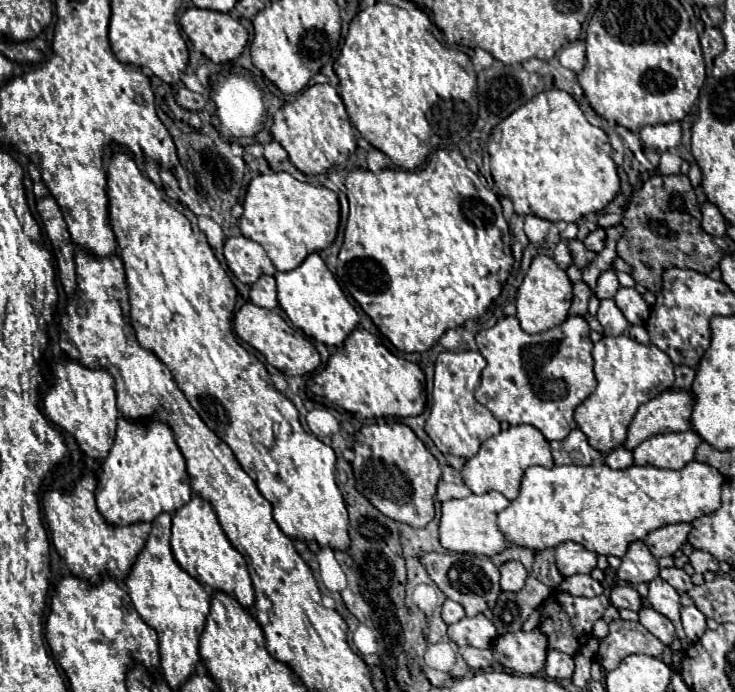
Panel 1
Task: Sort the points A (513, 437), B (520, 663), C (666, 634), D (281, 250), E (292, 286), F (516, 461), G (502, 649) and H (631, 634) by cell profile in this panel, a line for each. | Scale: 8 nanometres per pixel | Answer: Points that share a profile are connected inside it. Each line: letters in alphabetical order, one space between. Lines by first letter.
A F
B G
C
D
E
H

